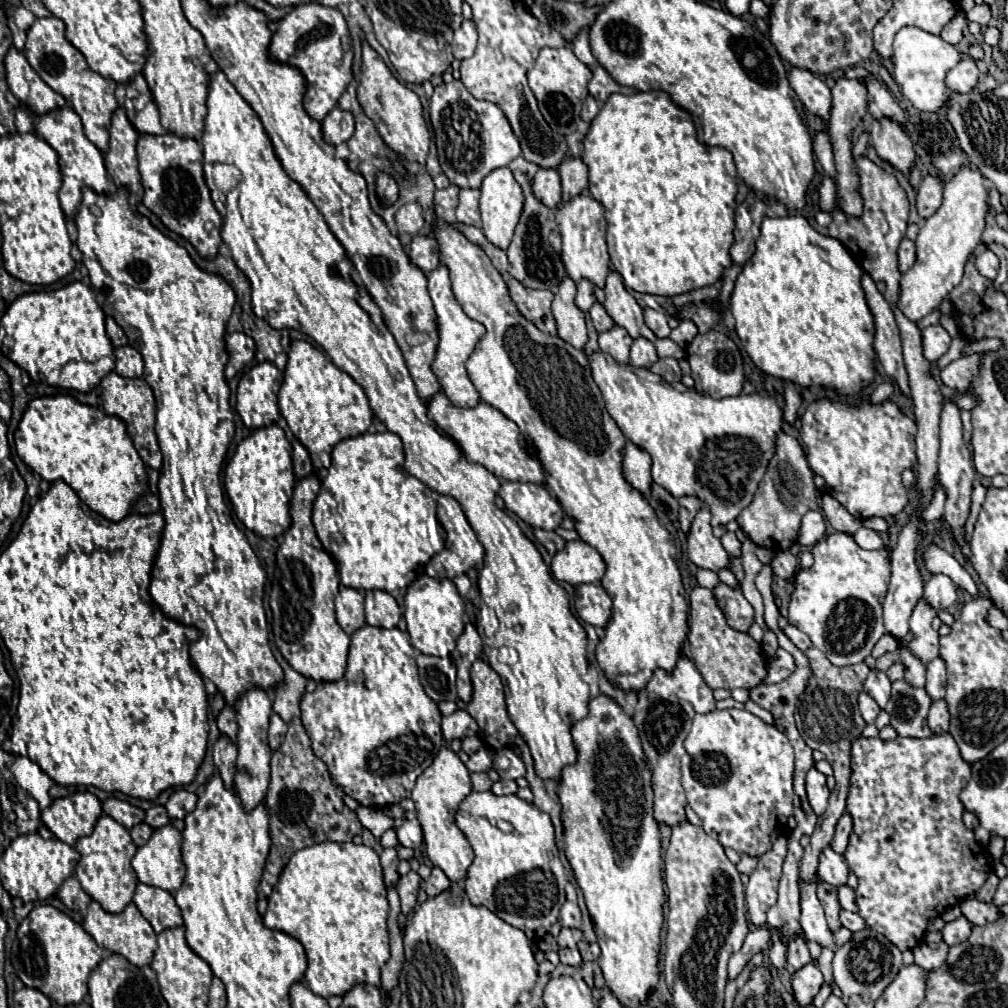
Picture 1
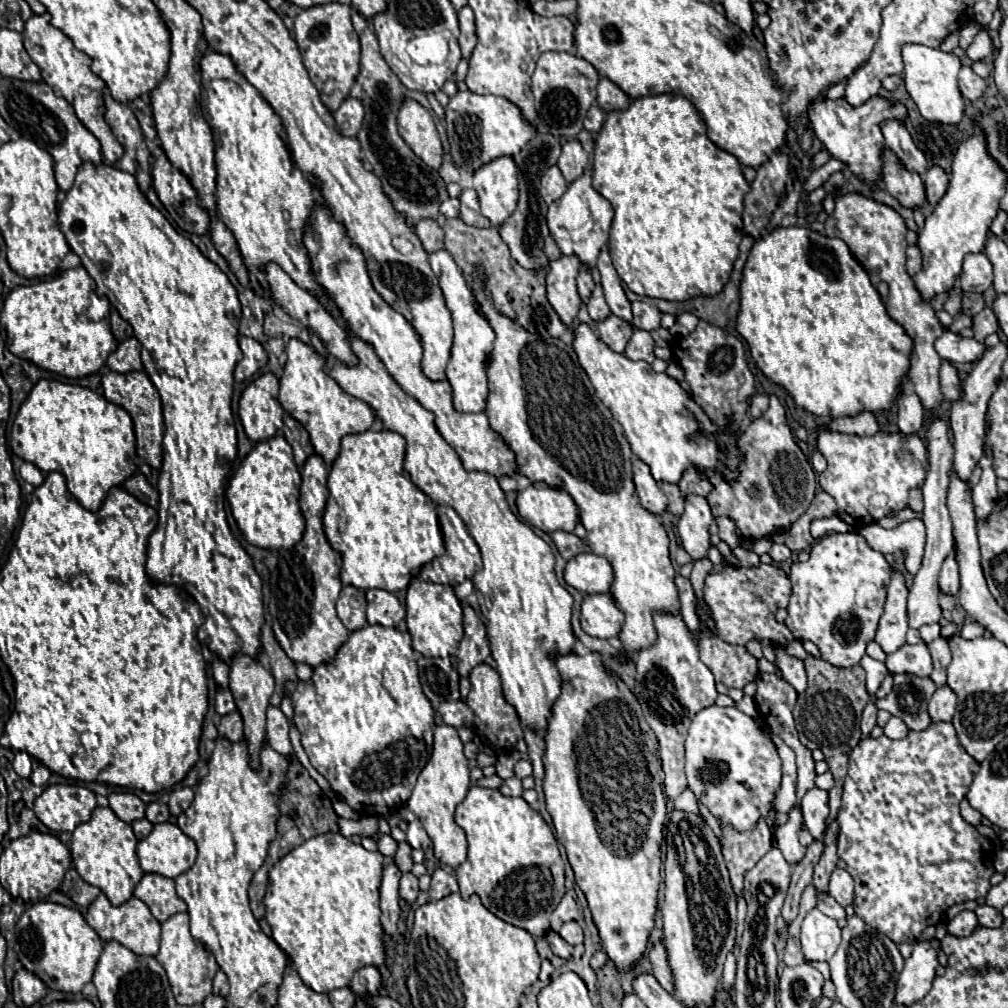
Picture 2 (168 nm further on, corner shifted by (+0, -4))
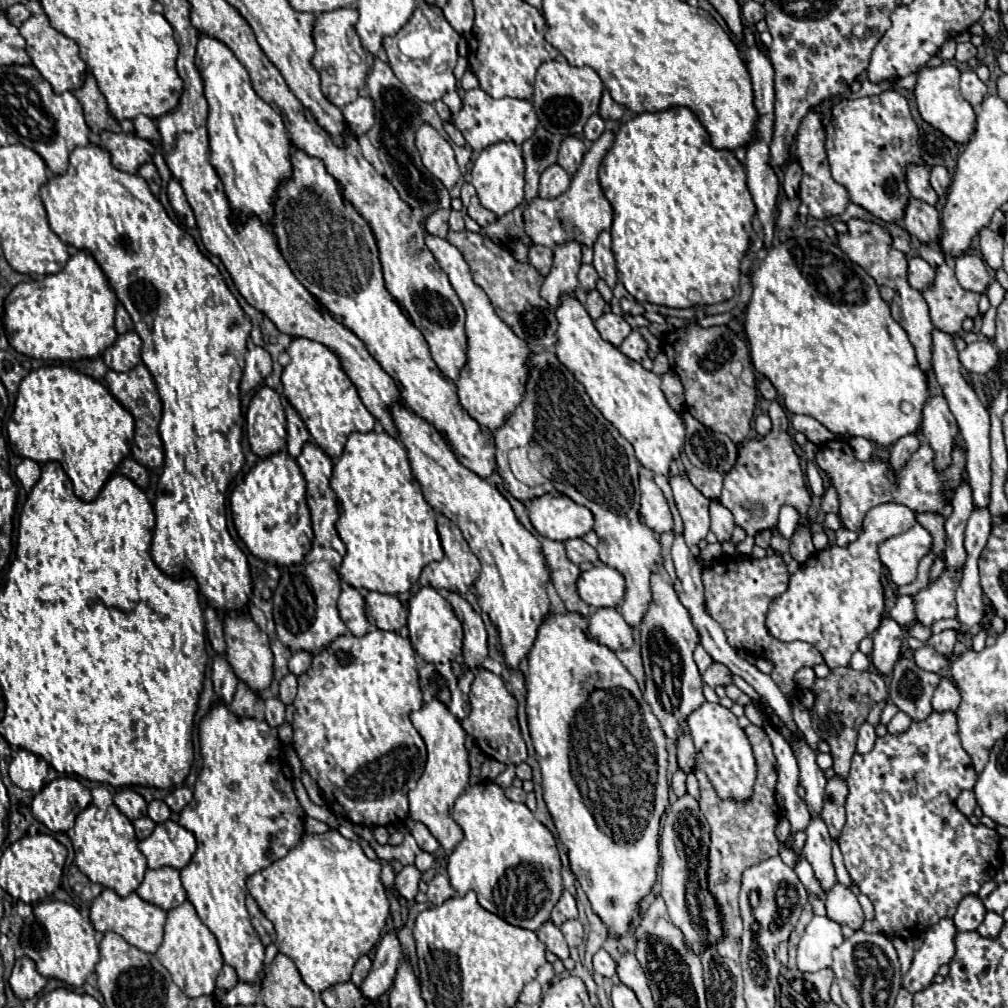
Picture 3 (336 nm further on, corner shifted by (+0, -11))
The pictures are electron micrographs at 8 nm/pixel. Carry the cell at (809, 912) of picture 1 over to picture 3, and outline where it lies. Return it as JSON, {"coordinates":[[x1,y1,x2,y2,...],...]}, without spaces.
{"coordinates":[[814,917,798,943,798,969,820,971,832,965,832,951,844,941,842,929,828,917]]}

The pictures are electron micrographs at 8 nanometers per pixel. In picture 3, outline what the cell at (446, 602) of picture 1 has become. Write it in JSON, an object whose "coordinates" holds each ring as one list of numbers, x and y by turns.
{"coordinates":[[422,587,408,603,408,629,416,653,428,663,450,663,462,655,462,625,452,605,432,587]]}

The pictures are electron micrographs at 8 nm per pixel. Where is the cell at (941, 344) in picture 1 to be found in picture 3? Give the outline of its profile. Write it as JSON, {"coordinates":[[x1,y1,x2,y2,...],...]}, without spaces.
{"coordinates":[[976,341,968,345,964,351,960,351,960,363,970,371,984,375,992,371,998,363,998,349,994,343,988,341]]}

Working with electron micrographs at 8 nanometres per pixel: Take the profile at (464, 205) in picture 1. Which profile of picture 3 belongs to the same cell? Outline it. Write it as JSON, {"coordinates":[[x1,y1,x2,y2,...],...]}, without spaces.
{"coordinates":[[476,195,472,197,472,201,470,201,470,205,468,205,466,209,468,209,468,215,470,215,480,227,486,227,488,223,494,223,494,221,498,219,492,211,488,211,488,209,484,209,484,207,480,205,480,201,478,201]]}

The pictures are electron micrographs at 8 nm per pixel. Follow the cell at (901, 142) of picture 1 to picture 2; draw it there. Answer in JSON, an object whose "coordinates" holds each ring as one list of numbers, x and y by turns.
{"coordinates":[[882,150,882,182,886,192,890,192,902,206,908,208,918,208,926,204,926,194,924,194,924,184,920,176,904,164,900,164,900,158,890,150]]}

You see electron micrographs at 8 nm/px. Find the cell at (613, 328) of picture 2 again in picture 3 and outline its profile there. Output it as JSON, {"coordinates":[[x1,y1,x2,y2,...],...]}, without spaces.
{"coordinates":[[612,311,602,313,602,315,594,321,594,325,596,325,598,333,602,335,602,339,610,341,610,343,616,345,616,347,618,347,618,345,628,337,628,333,632,331,632,327,626,323,626,319,620,317,620,315,614,315]]}

